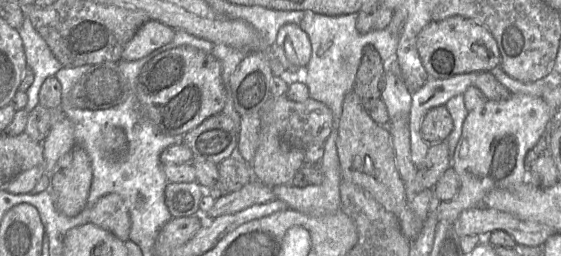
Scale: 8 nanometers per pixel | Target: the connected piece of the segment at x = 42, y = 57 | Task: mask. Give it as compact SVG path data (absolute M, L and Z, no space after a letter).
M24 18L18 33L23 42L27 68L32 71L34 76L32 85L26 91L28 106L25 105L25 110L29 113L39 104L39 91L45 79L55 76L63 66L35 30L29 18Z

